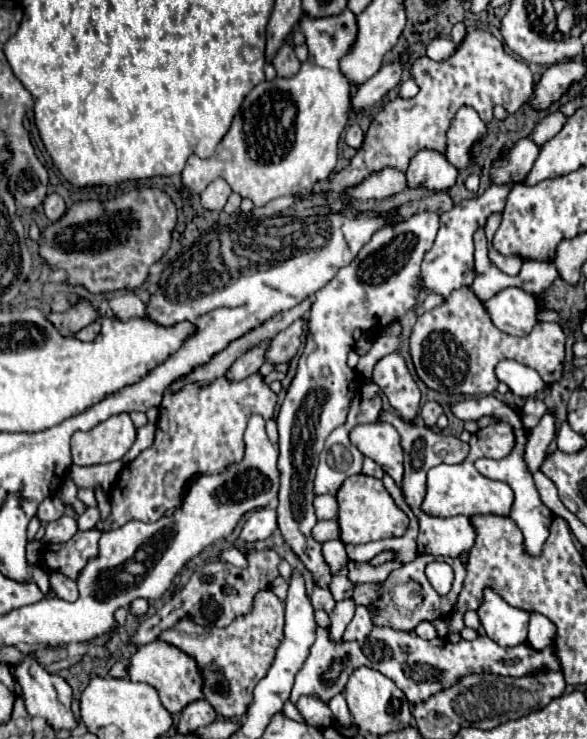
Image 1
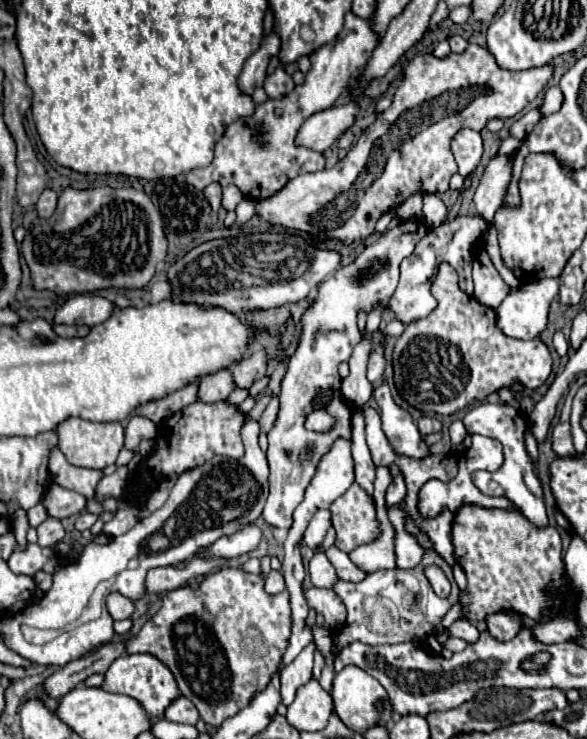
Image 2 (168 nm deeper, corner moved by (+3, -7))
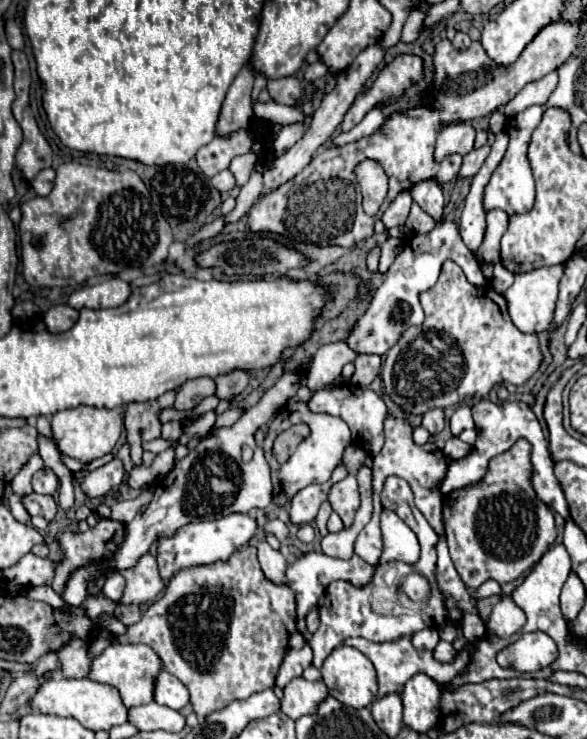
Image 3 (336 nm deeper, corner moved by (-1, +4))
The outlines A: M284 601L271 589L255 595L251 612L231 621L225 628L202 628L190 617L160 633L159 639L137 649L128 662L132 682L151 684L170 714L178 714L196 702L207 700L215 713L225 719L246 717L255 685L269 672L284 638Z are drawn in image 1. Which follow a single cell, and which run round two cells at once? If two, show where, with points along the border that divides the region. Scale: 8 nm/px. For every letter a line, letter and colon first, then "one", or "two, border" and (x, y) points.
A: two, border (159, 639), (179, 647), (195, 660), (203, 678), (202, 692), (204, 698)

